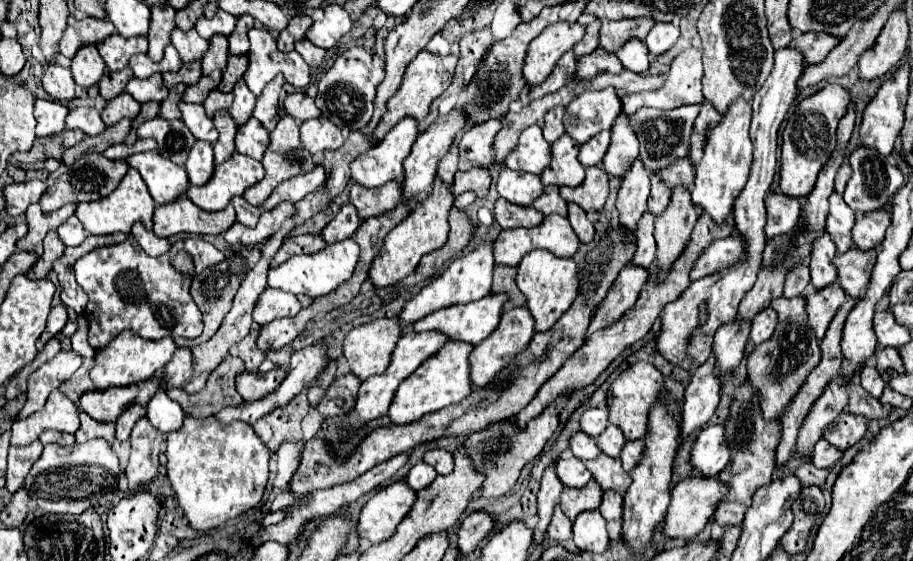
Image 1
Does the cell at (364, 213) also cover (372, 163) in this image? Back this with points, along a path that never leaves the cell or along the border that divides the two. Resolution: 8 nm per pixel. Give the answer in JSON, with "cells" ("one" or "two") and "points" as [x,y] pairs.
{"cells":"two","points":[[352,183],[363,185],[365,188],[378,188],[379,186],[383,186],[383,184],[392,181],[399,181],[401,183]]}

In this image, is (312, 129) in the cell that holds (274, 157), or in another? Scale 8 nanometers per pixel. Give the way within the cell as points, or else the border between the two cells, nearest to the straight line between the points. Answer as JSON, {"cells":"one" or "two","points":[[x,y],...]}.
{"cells":"two","points":[[300,123],[300,141],[302,142],[302,145],[312,154],[312,157],[316,159]]}

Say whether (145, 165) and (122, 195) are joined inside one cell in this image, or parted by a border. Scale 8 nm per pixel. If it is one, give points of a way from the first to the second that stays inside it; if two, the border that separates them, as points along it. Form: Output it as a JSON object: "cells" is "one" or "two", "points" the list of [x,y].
{"cells":"two","points":[[130,167],[139,172],[156,205]]}

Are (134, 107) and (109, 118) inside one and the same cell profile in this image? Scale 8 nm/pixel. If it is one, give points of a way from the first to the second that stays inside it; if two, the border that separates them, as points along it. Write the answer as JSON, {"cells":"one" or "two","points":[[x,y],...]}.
{"cells":"one","points":[[122,110]]}

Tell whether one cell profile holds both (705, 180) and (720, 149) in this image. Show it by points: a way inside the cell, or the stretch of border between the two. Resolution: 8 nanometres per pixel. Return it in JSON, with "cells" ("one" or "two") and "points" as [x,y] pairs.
{"cells":"one","points":[[720,167]]}

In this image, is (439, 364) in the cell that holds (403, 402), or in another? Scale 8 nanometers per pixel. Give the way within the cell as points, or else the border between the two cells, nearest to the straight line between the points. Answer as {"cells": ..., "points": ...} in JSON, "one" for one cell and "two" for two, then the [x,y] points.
{"cells":"one","points":[[425,391]]}

